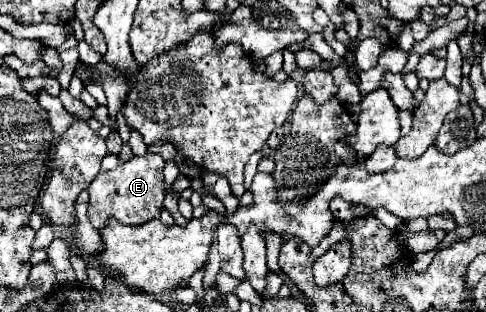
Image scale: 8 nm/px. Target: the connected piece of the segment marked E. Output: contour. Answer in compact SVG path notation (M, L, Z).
M147 152L145 156L133 156L129 162L119 164L111 172L99 172L89 184L89 220L101 230L109 216L115 216L123 224L143 224L151 218L159 218L165 200L165 180L163 180L163 158L159 154Z

